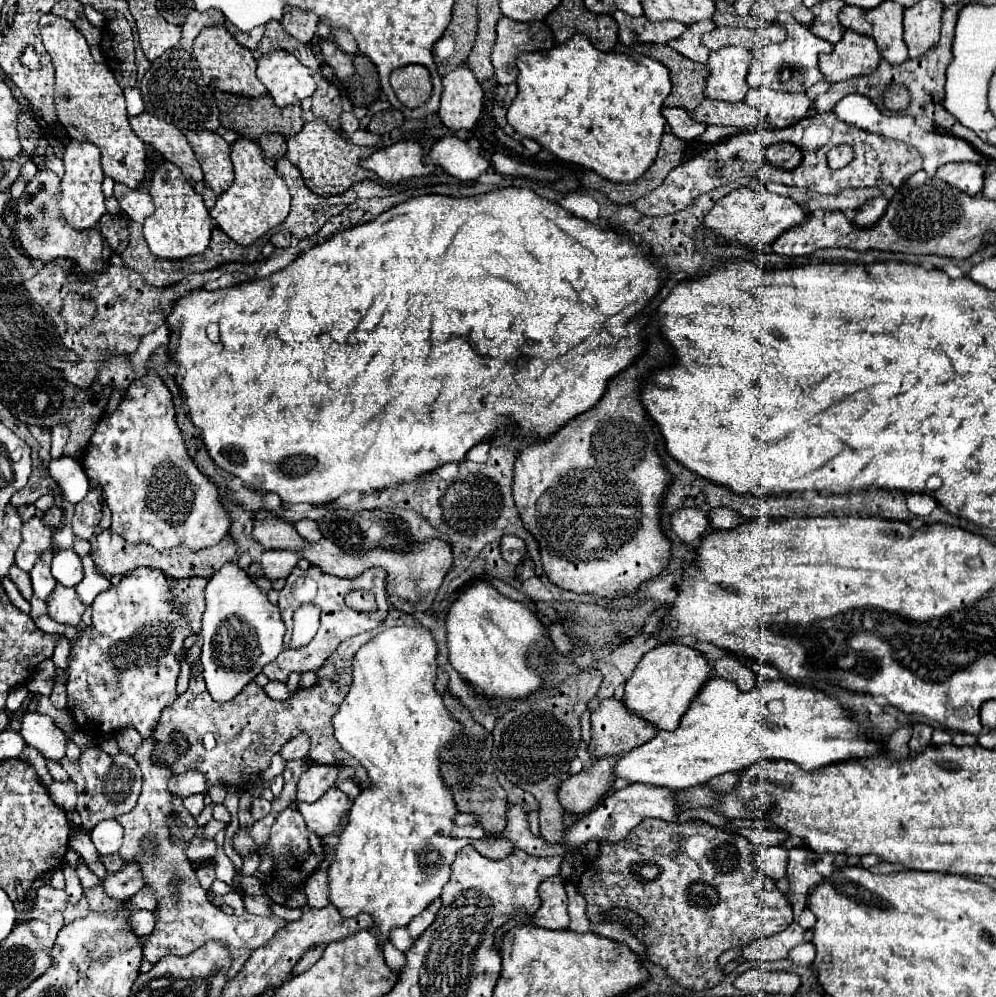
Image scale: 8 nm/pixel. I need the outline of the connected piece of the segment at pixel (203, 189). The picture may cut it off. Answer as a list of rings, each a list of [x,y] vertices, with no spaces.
[[[202,181],[202,183],[198,183],[198,185],[194,185],[194,189],[202,195],[202,199],[204,199],[204,203],[206,203],[206,207],[208,209],[214,209],[214,203],[216,203],[216,199],[218,199],[218,195]]]

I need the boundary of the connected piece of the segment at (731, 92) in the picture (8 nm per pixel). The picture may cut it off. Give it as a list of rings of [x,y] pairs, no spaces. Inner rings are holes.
[[[724,47],[718,51],[712,51],[708,61],[708,77],[706,77],[706,87],[704,87],[704,95],[708,99],[718,99],[718,101],[744,101],[746,91],[748,91],[748,83],[746,83],[746,75],[750,71],[750,51],[744,47]]]

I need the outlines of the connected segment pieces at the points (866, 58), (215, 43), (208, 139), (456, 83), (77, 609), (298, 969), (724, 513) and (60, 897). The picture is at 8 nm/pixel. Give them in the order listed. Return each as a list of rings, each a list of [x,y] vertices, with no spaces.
[[[848,29],[844,33],[842,41],[834,45],[834,51],[830,55],[826,55],[826,53],[818,55],[818,61],[820,61],[820,71],[824,75],[824,83],[832,85],[832,83],[846,81],[846,79],[852,79],[852,77],[858,77],[858,75],[872,75],[878,69],[880,53],[878,53],[878,47],[876,47],[872,37]]]
[[[206,27],[200,31],[200,35],[194,39],[194,55],[202,71],[202,79],[208,87],[234,93],[234,95],[244,95],[244,97],[262,97],[268,93],[268,89],[258,81],[256,77],[256,59],[254,55],[238,45],[232,35],[226,31],[226,27]]]
[[[186,131],[188,143],[202,165],[204,181],[220,195],[232,185],[230,145],[214,131]]]
[[[456,67],[444,79],[444,93],[440,103],[442,123],[450,131],[472,129],[482,113],[484,91],[468,67]]]
[[[58,583],[54,587],[54,591],[50,593],[50,599],[46,599],[46,605],[48,605],[48,615],[54,621],[72,625],[72,627],[80,625],[84,605],[80,603],[80,599],[76,597],[72,587],[64,587]]]
[[[316,945],[316,947],[312,947],[312,949],[308,949],[304,955],[302,955],[302,959],[296,963],[296,967],[292,969],[292,975],[298,975],[298,973],[304,973],[306,969],[310,969],[318,959],[320,959],[320,955],[322,955],[322,951],[324,951],[324,947],[322,945]]]
[[[728,507],[710,509],[708,519],[710,519],[712,529],[732,529],[740,523],[740,515],[736,511],[730,511]]]
[[[44,885],[36,891],[34,895],[34,905],[32,909],[28,911],[28,915],[20,917],[20,919],[38,919],[42,915],[52,915],[56,911],[64,911],[68,905],[68,895],[66,891],[60,891],[60,889],[54,889],[52,885]]]

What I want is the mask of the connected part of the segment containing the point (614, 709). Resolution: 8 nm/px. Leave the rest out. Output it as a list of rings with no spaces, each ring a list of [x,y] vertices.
[[[602,699],[600,707],[592,713],[592,753],[596,757],[618,755],[650,741],[658,729],[628,711],[622,699]]]

